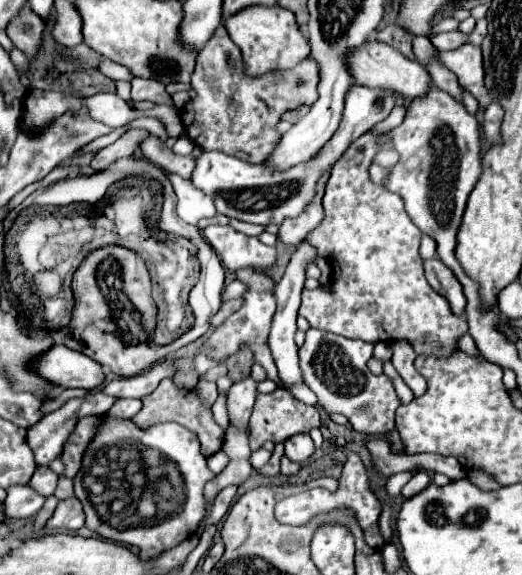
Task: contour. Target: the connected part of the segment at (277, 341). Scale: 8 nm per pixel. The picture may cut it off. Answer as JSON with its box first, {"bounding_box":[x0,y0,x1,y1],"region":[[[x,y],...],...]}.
{"bounding_box":[269,241,317,385],"region":[[[303,241],[295,249],[295,253],[293,253],[293,257],[291,257],[291,261],[289,261],[289,265],[287,265],[283,277],[281,277],[281,281],[275,285],[277,311],[275,311],[271,333],[269,333],[269,349],[273,353],[277,369],[281,373],[281,383],[285,383],[285,385],[303,383],[301,369],[299,369],[299,357],[297,357],[297,345],[295,345],[293,337],[295,337],[295,331],[297,331],[295,319],[297,319],[297,311],[299,311],[299,305],[301,305],[301,291],[303,291],[303,283],[305,283],[305,269],[315,259],[317,259],[317,249],[313,249],[313,245],[309,241]]]}

